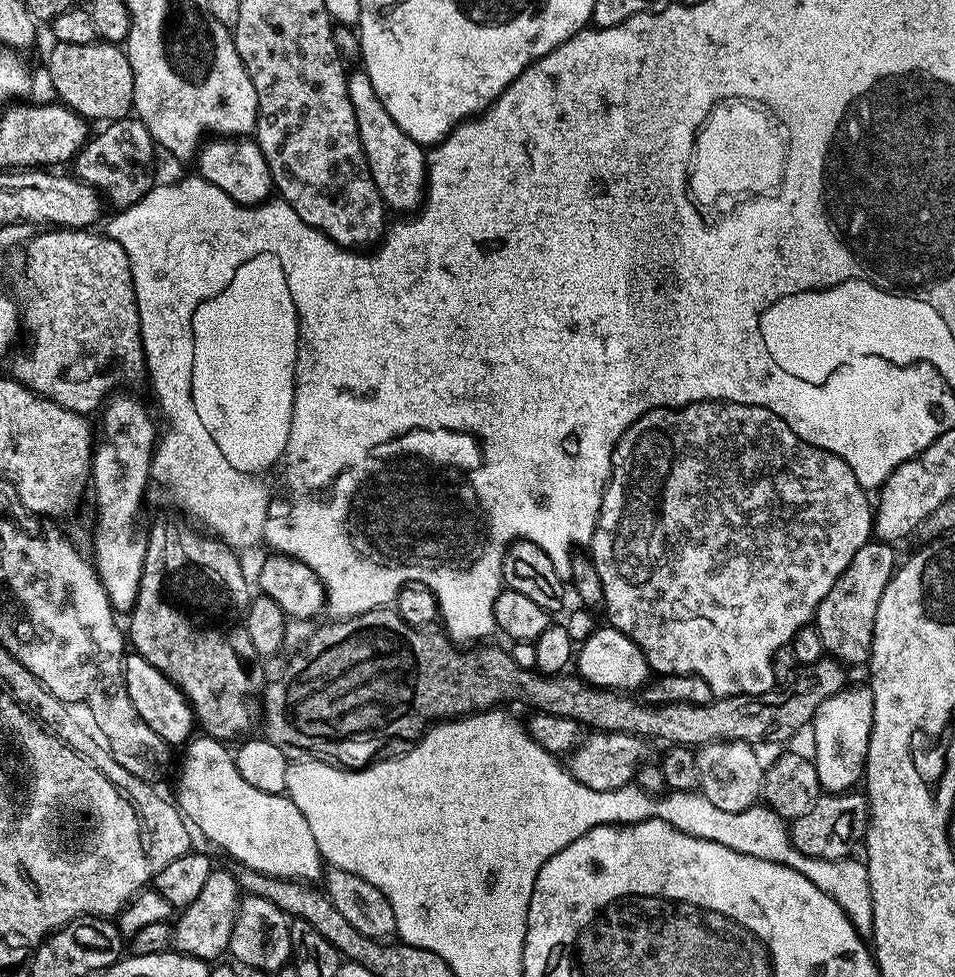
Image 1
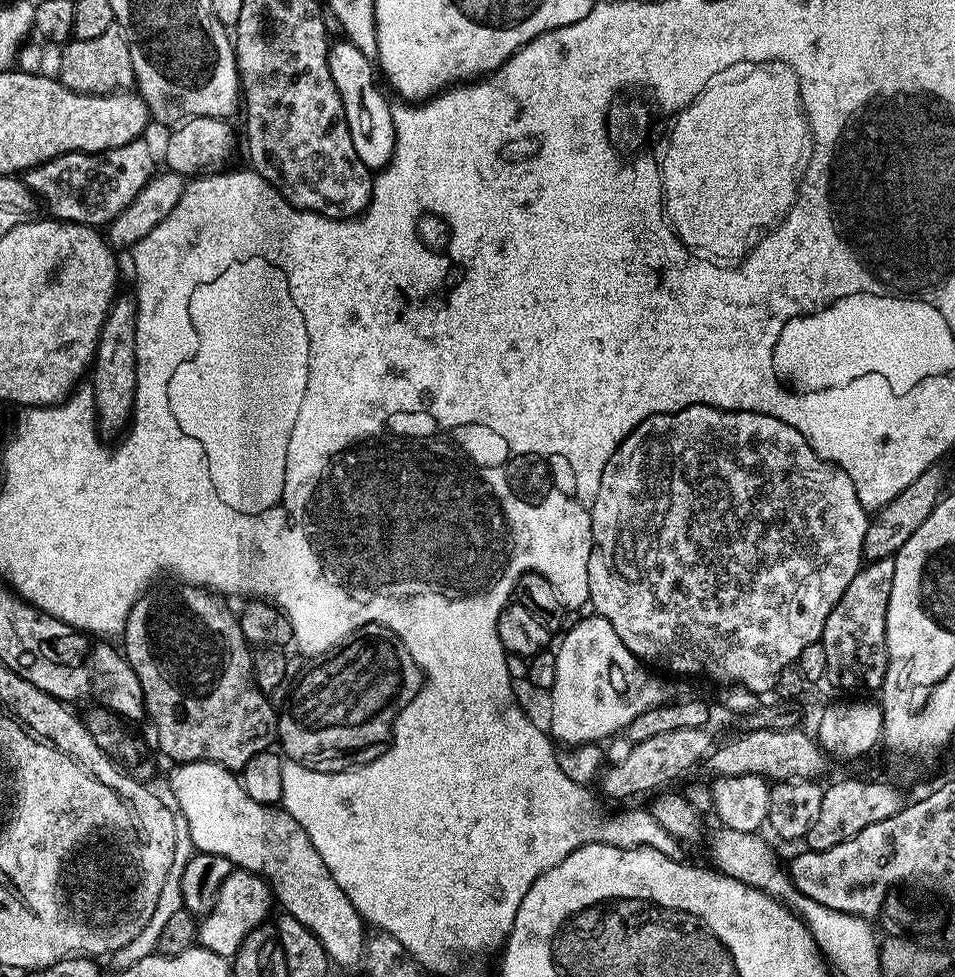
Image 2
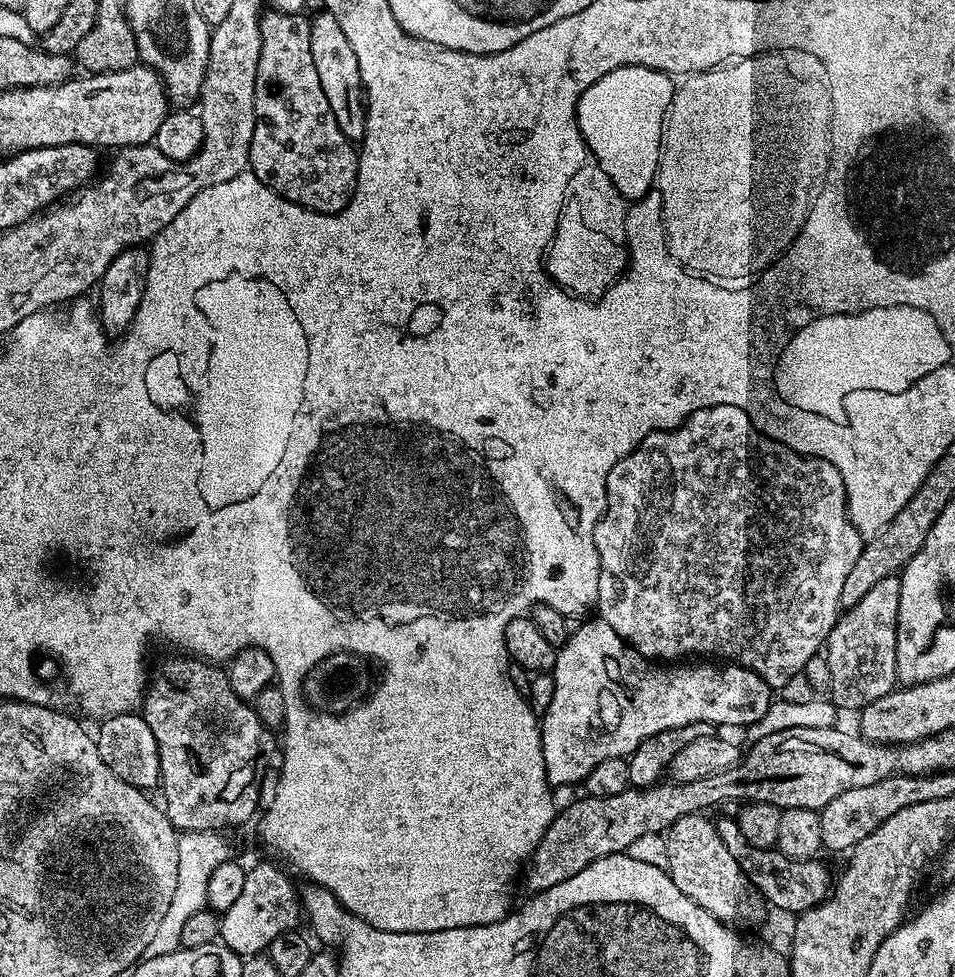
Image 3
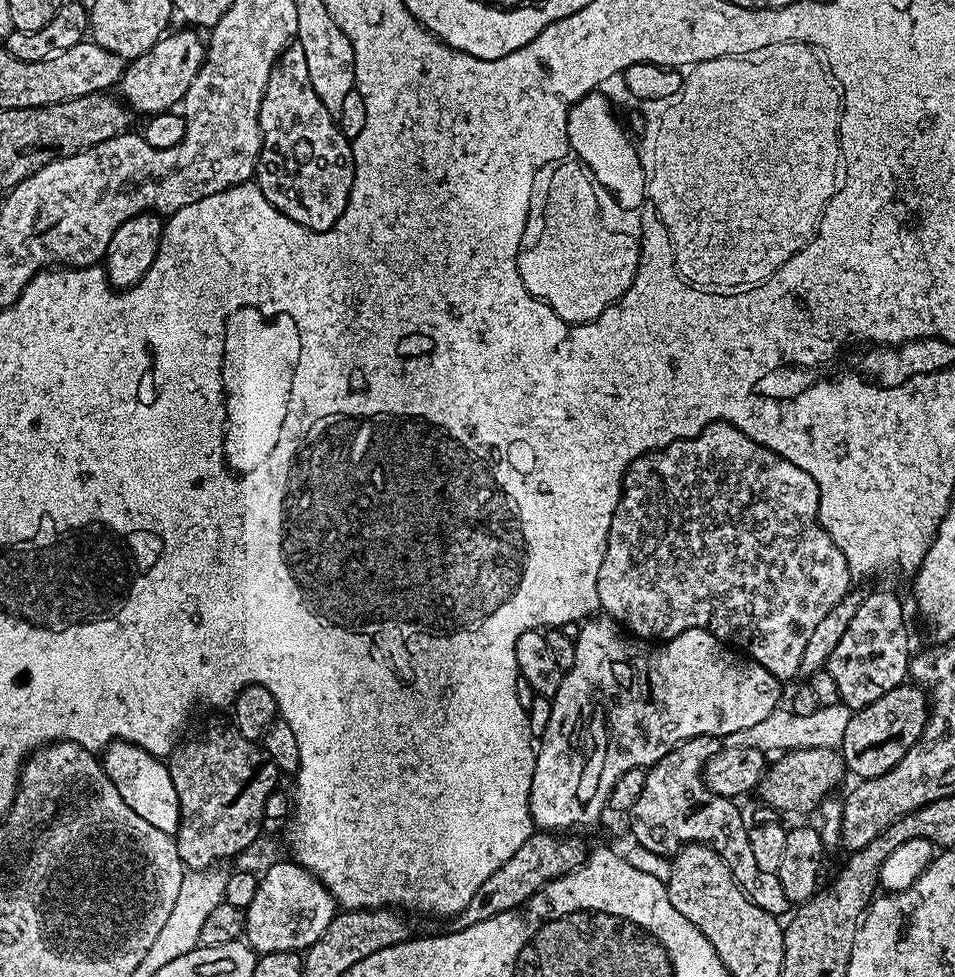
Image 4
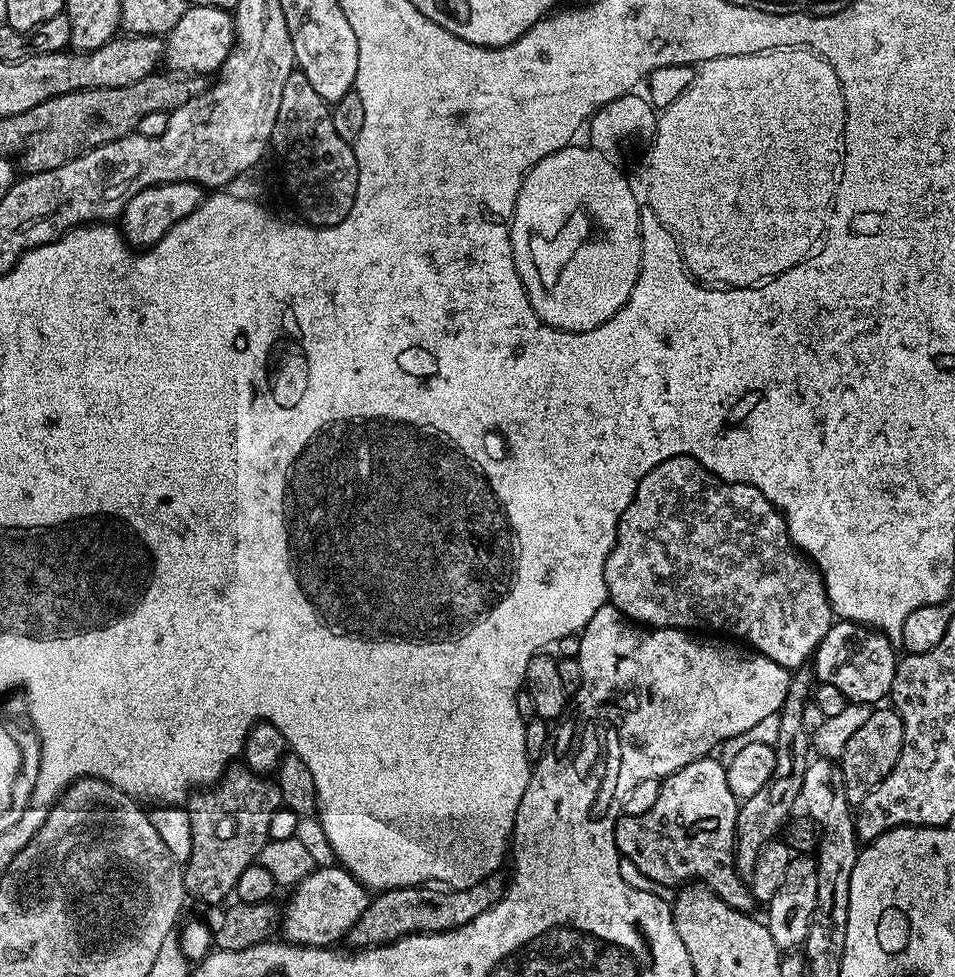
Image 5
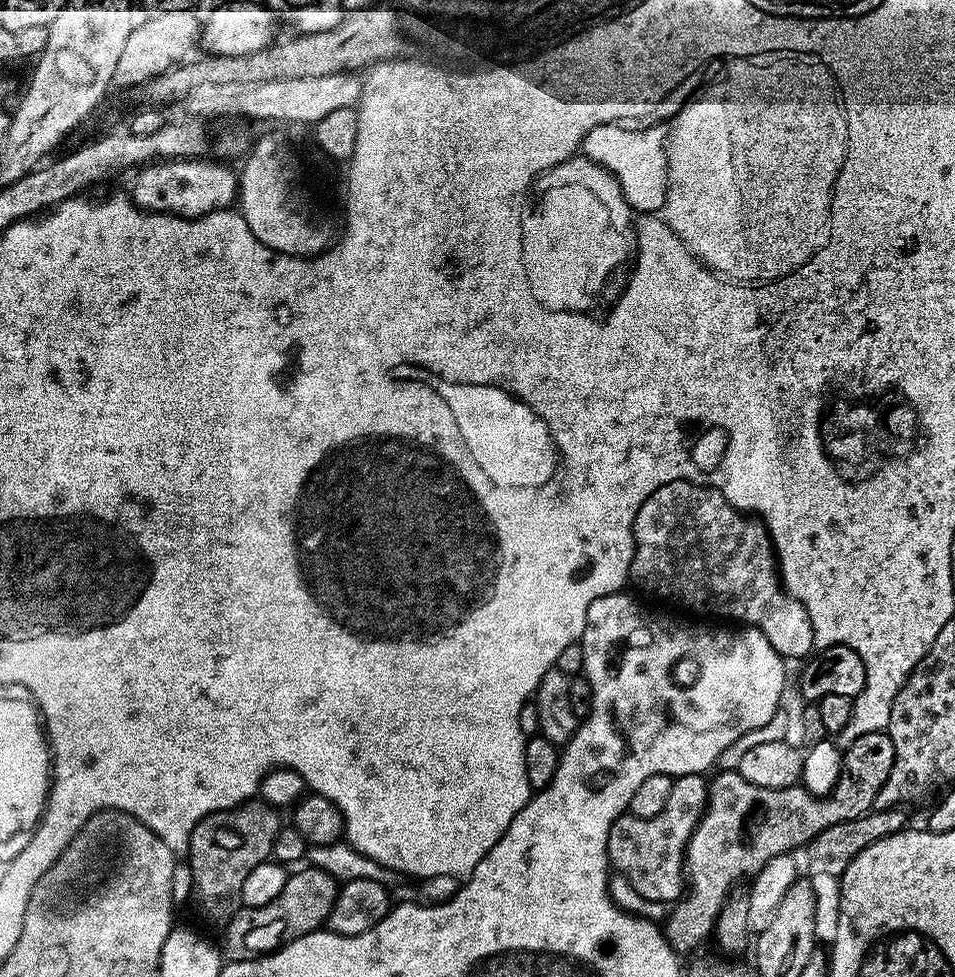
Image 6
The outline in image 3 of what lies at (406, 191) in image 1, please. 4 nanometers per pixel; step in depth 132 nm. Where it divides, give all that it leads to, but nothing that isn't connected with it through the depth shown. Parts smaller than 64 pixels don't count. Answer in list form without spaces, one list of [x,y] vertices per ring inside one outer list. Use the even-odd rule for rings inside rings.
[[[327,10],[317,12],[311,17],[310,54],[314,54],[314,70],[318,70],[318,82],[322,82],[322,94],[326,94],[326,102],[330,102],[330,110],[334,110],[334,118],[346,134],[346,138],[359,142],[364,138],[364,121],[366,119],[366,98],[360,83],[360,67],[358,54],[354,54],[354,46],[346,42],[346,34]]]

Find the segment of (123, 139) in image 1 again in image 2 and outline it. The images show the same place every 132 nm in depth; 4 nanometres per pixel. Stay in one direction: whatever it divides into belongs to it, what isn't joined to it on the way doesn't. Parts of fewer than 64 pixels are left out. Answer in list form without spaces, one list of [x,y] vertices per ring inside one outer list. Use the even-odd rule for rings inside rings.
[[[141,138],[114,150],[67,152],[28,169],[22,179],[33,195],[44,199],[47,213],[53,219],[102,228],[138,196],[155,173],[154,156],[145,142]]]

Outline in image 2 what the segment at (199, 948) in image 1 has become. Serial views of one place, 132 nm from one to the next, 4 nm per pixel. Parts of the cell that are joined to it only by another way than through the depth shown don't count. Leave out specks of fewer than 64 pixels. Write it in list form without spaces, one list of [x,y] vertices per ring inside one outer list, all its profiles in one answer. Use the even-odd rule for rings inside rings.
[[[233,867],[232,873],[218,890],[218,902],[214,902],[210,914],[206,914],[199,921],[199,947],[219,956],[235,957],[244,939],[267,921],[264,919],[272,908],[272,899],[274,900],[274,893],[264,877],[256,876],[245,868]]]

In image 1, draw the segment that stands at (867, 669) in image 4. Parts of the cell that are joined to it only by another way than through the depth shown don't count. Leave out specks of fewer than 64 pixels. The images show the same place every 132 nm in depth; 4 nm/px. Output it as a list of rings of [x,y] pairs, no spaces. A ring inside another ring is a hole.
[[[869,539],[867,544],[850,558],[850,566],[838,574],[838,582],[830,586],[830,594],[818,602],[814,626],[822,634],[822,646],[831,659],[839,660],[845,666],[851,664],[867,665],[872,654],[874,638],[874,614],[878,614],[878,602],[890,582],[892,573],[898,567],[896,552],[891,543]]]

